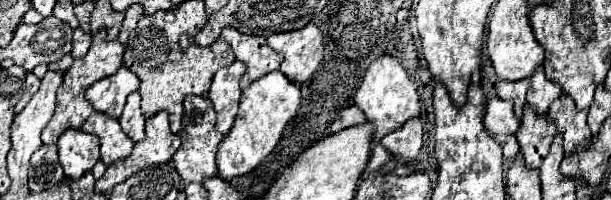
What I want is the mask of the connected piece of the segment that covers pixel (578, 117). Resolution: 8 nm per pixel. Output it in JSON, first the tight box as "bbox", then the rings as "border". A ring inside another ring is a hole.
{"bbox":[547,95,591,153],"border":[[[559,95],[551,103],[547,115],[551,115],[557,129],[563,133],[565,153],[569,153],[573,147],[585,145],[591,139],[591,129],[587,127],[587,111],[579,111],[569,95]]]}

